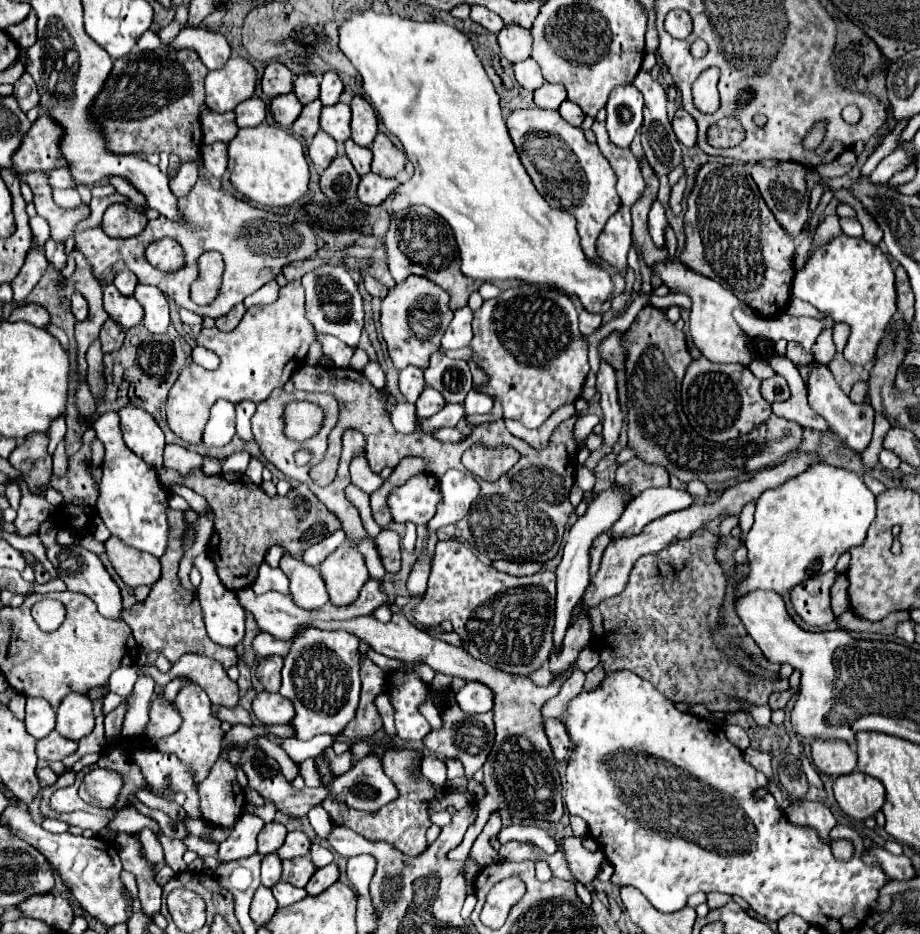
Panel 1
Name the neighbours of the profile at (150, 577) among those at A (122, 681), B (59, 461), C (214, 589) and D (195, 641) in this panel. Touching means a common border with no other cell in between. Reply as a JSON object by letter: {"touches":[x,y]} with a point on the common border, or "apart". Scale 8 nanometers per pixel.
{"A":"apart","B":"apart","C":"apart","D":{"touches":[160,574]}}

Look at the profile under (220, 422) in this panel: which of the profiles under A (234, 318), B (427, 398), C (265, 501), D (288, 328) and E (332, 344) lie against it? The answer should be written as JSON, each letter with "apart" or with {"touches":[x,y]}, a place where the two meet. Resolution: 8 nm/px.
{"A":"apart","B":"apart","C":"apart","D":{"touches":[209,415]},"E":"apart"}

